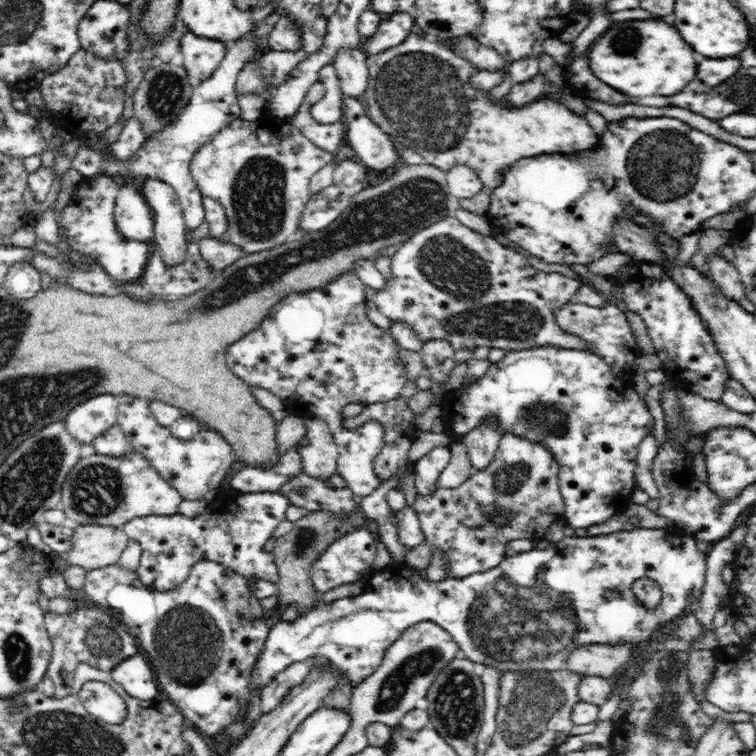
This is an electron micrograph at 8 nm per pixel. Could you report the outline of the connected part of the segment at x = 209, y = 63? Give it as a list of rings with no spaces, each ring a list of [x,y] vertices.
[[[188,32],[179,40],[185,71],[200,82],[208,80],[226,54],[223,42],[198,38]]]

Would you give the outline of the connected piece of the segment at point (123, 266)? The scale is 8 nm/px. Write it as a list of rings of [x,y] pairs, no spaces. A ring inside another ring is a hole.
[[[101,174],[84,180],[75,190],[64,212],[57,216],[59,226],[67,228],[68,245],[80,250],[88,258],[96,258],[110,277],[120,283],[140,281],[141,276],[152,256],[152,243],[125,238],[116,225],[115,203],[120,192],[120,181]]]

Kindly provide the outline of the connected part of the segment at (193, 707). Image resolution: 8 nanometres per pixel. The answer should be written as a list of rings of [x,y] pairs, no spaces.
[[[200,560],[176,588],[156,590],[142,583],[137,570],[116,563],[87,571],[83,588],[98,607],[106,606],[114,617],[128,625],[132,636],[138,636],[140,644],[150,656],[151,666],[162,666],[162,670],[154,671],[160,680],[158,684],[164,686],[168,700],[195,730],[210,739],[233,725],[239,718],[240,710],[248,703],[253,668],[262,654],[269,633],[265,617],[252,615],[248,603],[251,590],[244,576],[218,561]]]

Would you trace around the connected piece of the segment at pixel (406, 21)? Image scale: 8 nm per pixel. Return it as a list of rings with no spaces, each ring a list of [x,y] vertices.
[[[408,12],[389,14],[388,18],[379,24],[378,30],[365,39],[363,52],[368,57],[371,54],[398,46],[415,31],[417,31],[415,20]]]

